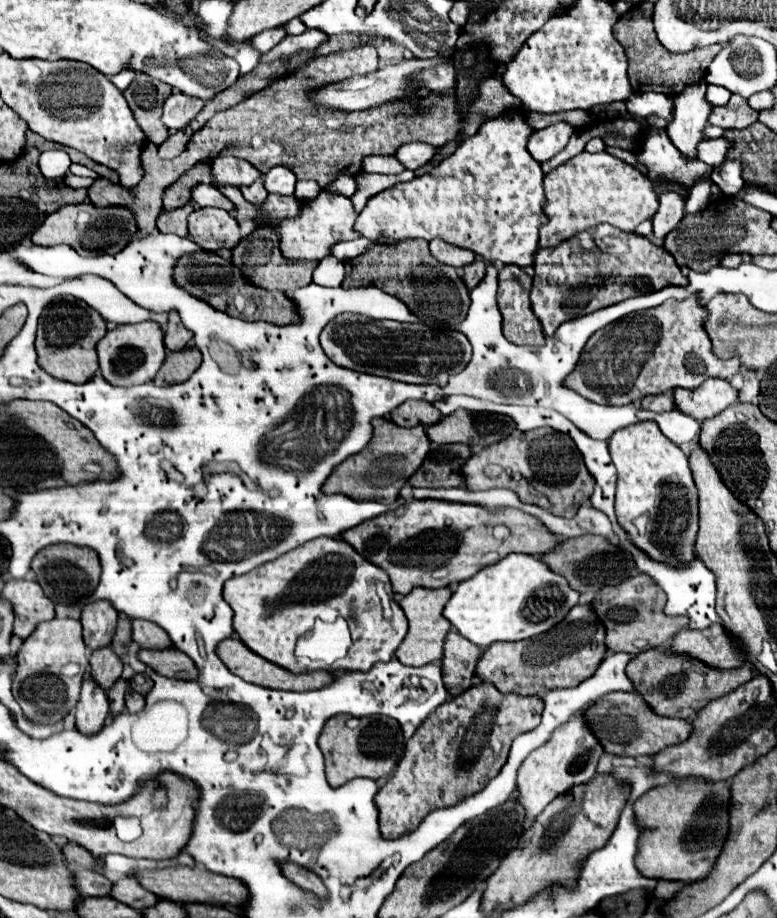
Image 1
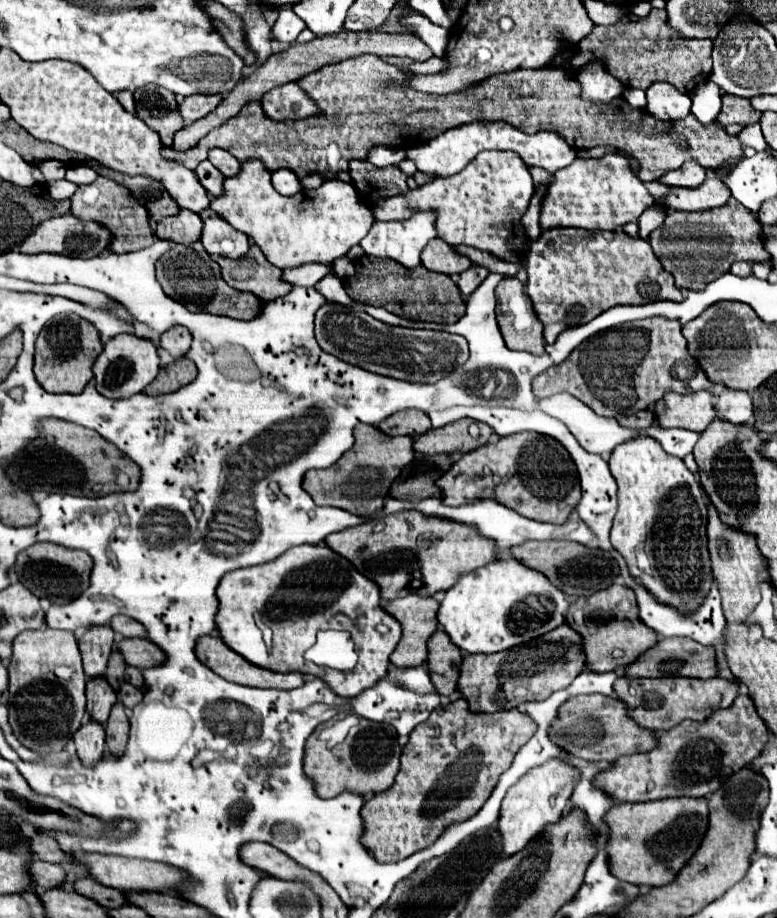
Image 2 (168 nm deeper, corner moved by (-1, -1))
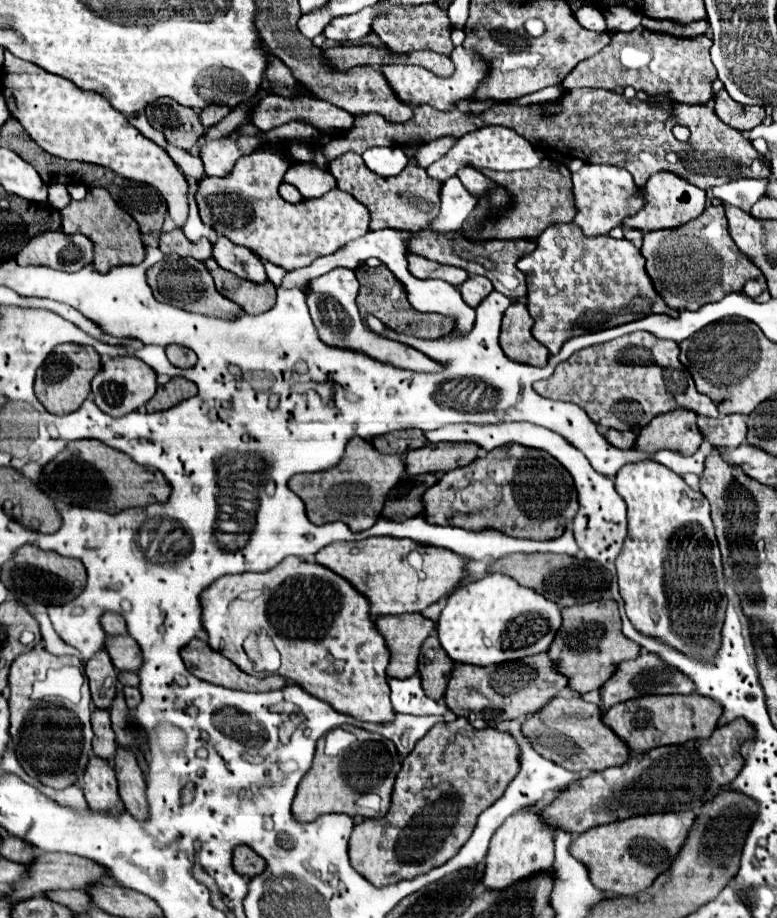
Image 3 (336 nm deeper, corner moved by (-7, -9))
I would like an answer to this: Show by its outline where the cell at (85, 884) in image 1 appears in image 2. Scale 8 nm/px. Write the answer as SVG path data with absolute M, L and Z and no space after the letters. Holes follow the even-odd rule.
M32 859L28 869L30 869L30 879L40 889L54 889L58 883L62 883L62 879L66 875L62 865L46 863L46 861L40 861L40 859Z

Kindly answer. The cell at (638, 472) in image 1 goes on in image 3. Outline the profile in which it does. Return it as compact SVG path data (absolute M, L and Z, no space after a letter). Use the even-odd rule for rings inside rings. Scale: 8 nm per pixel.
M656 461L628 463L618 471L614 481L616 491L628 505L628 535L616 559L620 595L626 603L628 619L640 633L660 637L668 645L692 657L708 659L720 647L720 629L726 611L724 605L728 603L708 499L686 485L680 475Z

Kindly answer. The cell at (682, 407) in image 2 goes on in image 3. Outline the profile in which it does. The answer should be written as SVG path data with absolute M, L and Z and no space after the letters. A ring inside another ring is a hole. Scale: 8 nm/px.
M674 409L656 415L646 425L636 441L636 449L654 453L658 449L676 449L682 455L698 451L704 435L698 429L698 415L690 409Z

